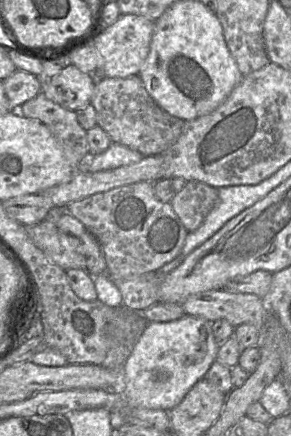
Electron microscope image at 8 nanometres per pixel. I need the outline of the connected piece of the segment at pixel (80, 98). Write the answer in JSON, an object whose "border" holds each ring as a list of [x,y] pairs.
{"border":[[[69,64],[58,75],[42,81],[41,92],[64,109],[76,111],[91,104],[96,80]]]}

